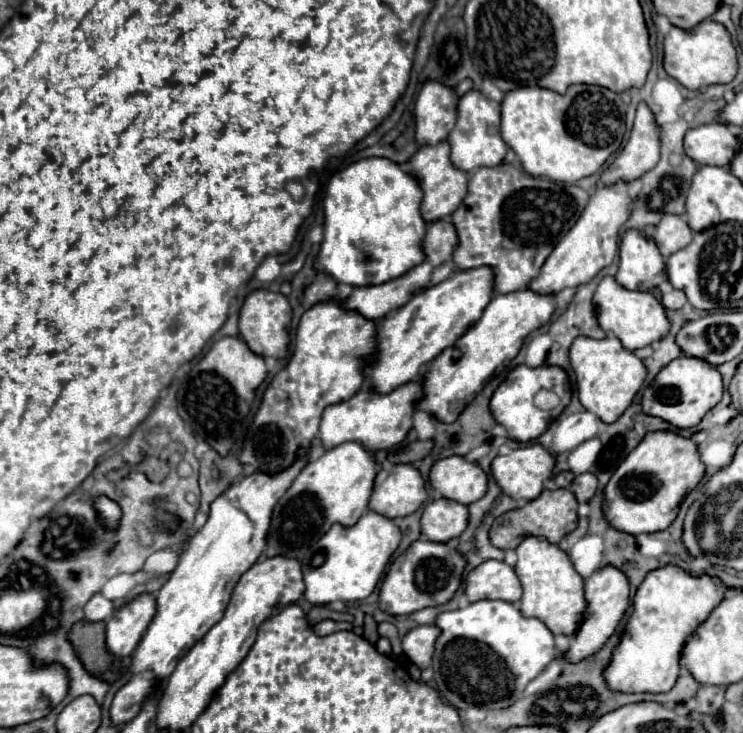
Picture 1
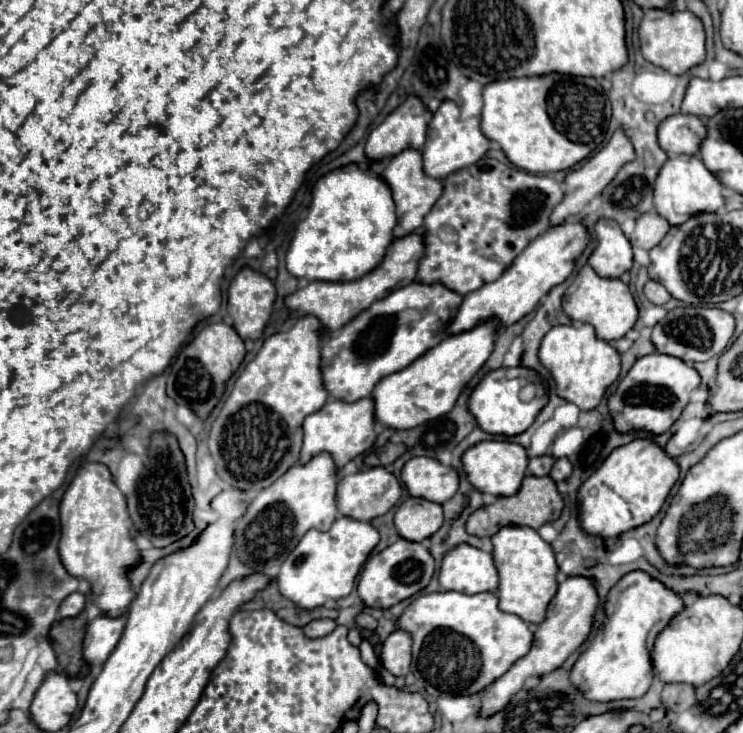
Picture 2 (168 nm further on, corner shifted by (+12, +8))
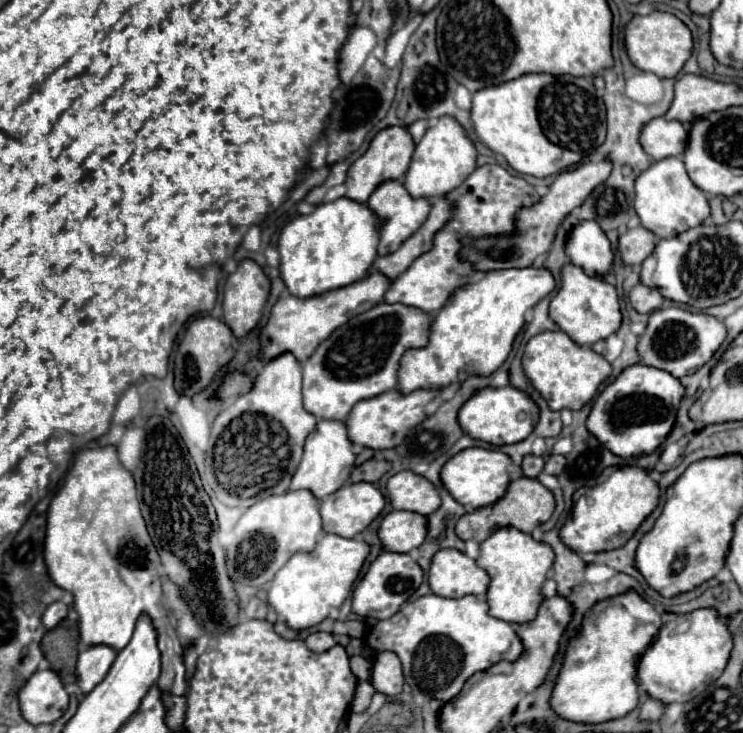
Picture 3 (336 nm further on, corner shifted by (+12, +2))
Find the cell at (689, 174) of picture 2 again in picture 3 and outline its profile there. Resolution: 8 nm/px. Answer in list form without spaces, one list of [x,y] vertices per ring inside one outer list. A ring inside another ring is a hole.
[[[664,158],[652,162],[644,172],[640,172],[634,180],[634,210],[640,218],[640,224],[654,232],[658,238],[678,236],[694,226],[700,226],[710,216],[708,198],[700,188],[688,180],[684,162],[680,158]]]

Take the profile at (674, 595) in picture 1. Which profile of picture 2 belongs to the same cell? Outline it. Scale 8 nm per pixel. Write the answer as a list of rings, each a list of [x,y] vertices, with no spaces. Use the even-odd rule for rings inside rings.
[[[644,570],[628,572],[608,592],[606,626],[602,626],[600,638],[594,638],[576,660],[572,668],[572,684],[586,698],[592,698],[596,702],[644,696],[654,678],[652,672],[654,640],[668,626],[668,622],[682,610],[684,610],[682,594],[674,592],[672,588],[652,578]]]

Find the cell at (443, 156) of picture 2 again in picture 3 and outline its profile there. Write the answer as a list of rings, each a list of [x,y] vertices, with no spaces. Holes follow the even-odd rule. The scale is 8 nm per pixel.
[[[442,116],[432,124],[424,138],[416,144],[416,150],[412,154],[410,166],[404,174],[404,188],[412,198],[438,198],[446,196],[454,188],[458,188],[476,168],[476,148],[468,140],[464,128],[456,124],[456,120],[448,120],[448,116]]]

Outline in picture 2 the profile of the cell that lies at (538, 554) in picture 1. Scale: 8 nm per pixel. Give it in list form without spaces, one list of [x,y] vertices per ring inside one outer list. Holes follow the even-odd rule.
[[[504,526],[492,536],[492,544],[494,562],[500,574],[500,610],[516,614],[526,622],[540,624],[546,618],[546,608],[558,590],[558,564],[552,546],[528,526]]]

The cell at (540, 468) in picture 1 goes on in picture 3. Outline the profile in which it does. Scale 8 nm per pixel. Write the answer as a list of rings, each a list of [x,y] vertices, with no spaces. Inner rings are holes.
[[[466,448],[444,464],[444,468],[440,472],[440,480],[446,486],[446,490],[452,494],[452,498],[456,502],[460,502],[462,506],[482,508],[482,506],[494,504],[496,500],[500,500],[500,496],[504,496],[504,492],[510,484],[510,474],[508,474],[510,462],[512,460],[506,454],[502,454],[500,450]]]

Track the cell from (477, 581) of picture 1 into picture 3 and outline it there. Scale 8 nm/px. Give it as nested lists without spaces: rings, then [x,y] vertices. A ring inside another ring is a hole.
[[[454,548],[438,550],[432,556],[428,586],[434,594],[446,598],[460,598],[466,594],[486,594],[488,574],[464,552]]]

